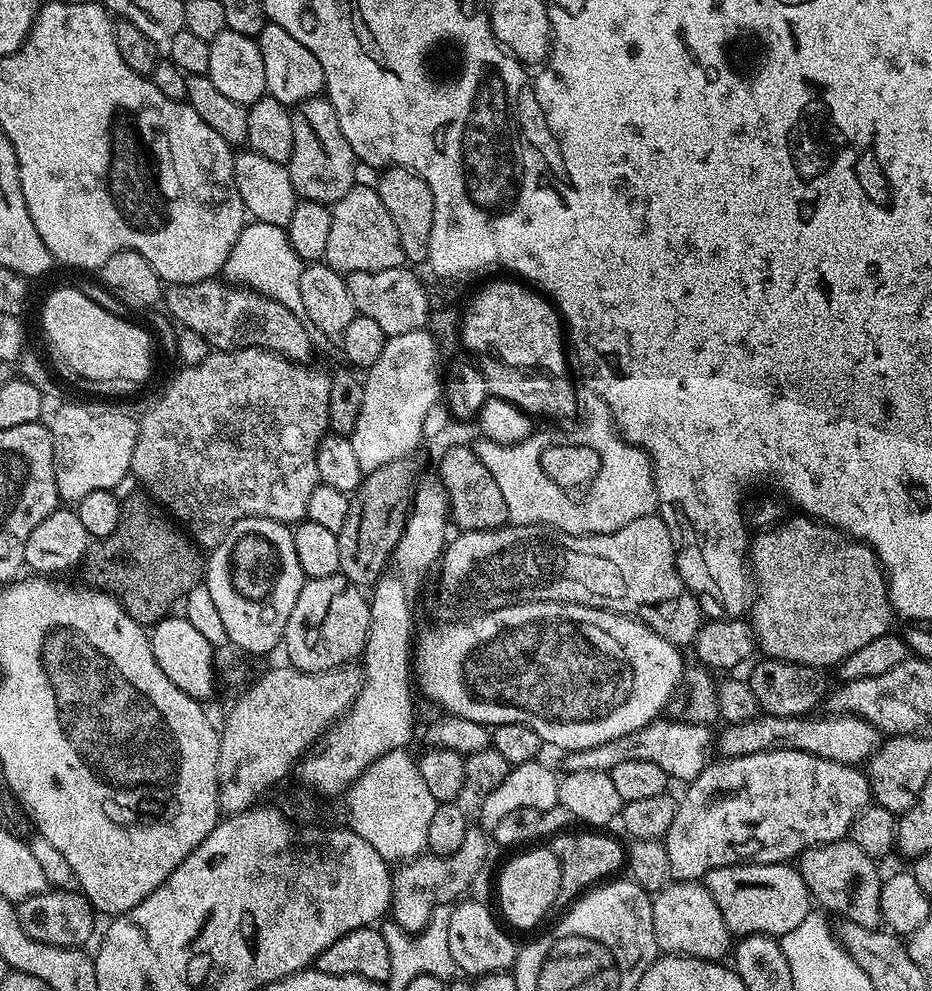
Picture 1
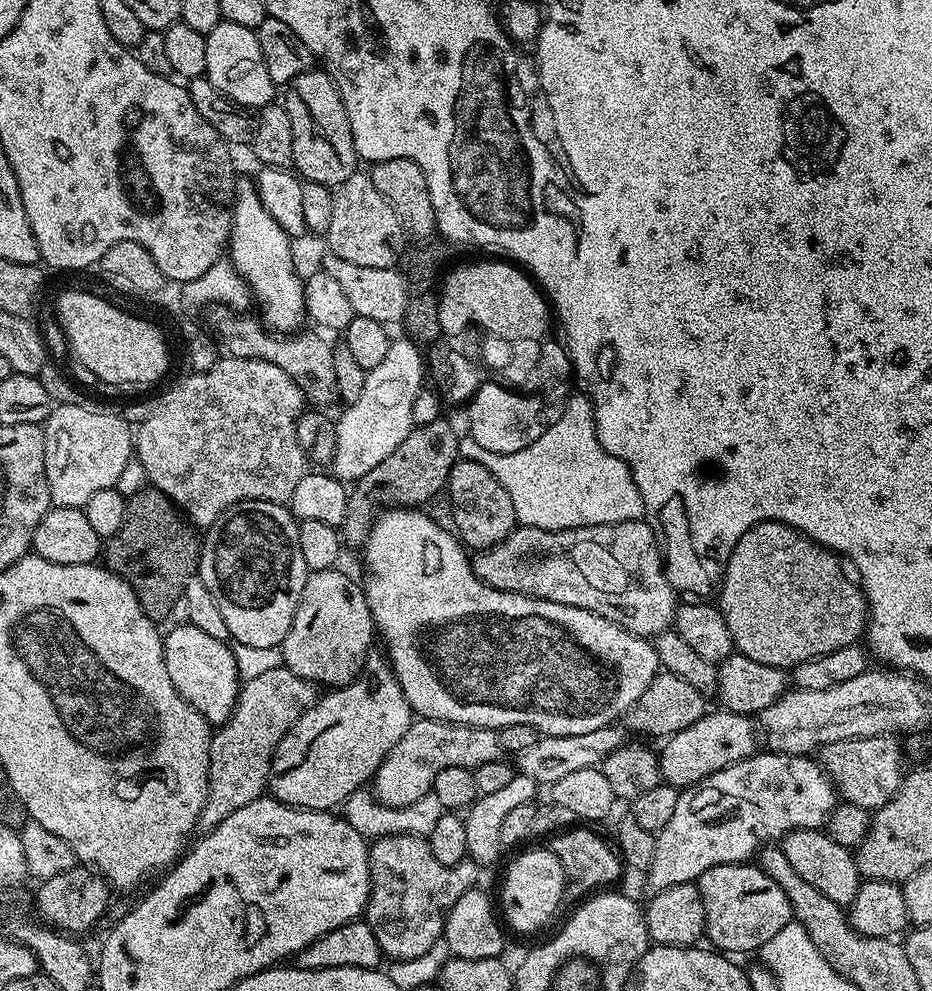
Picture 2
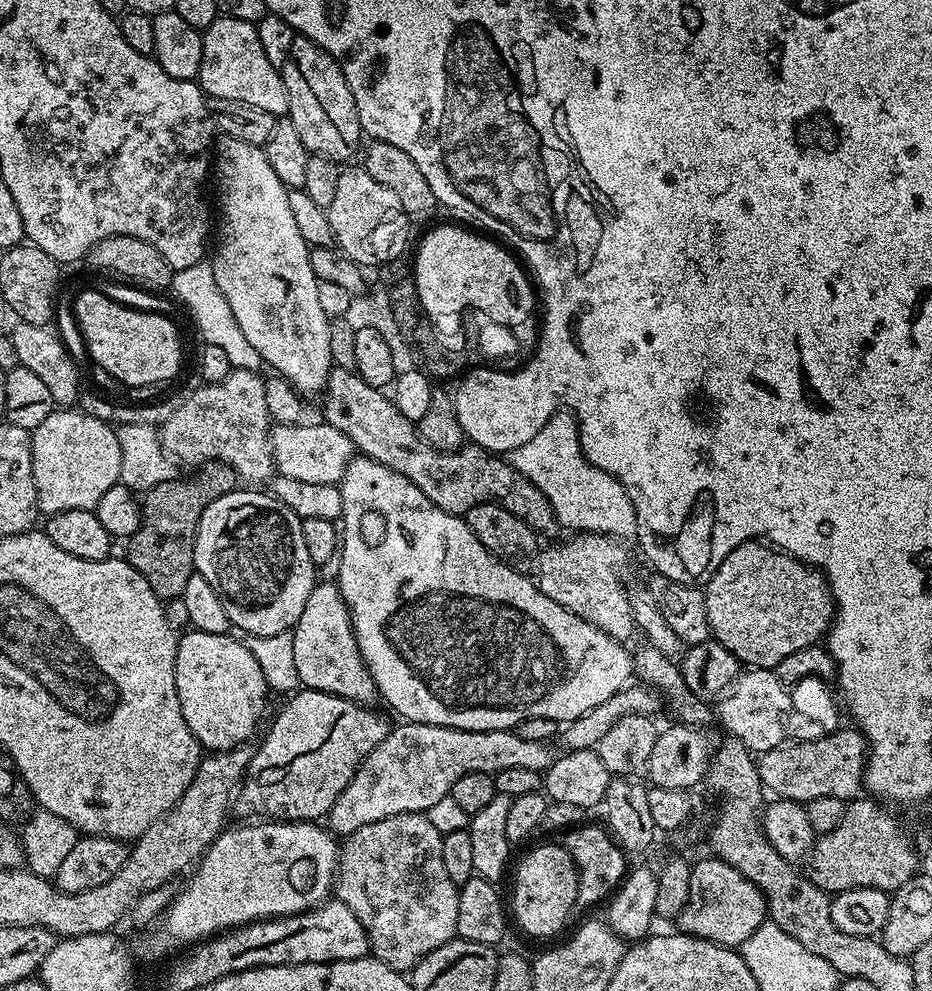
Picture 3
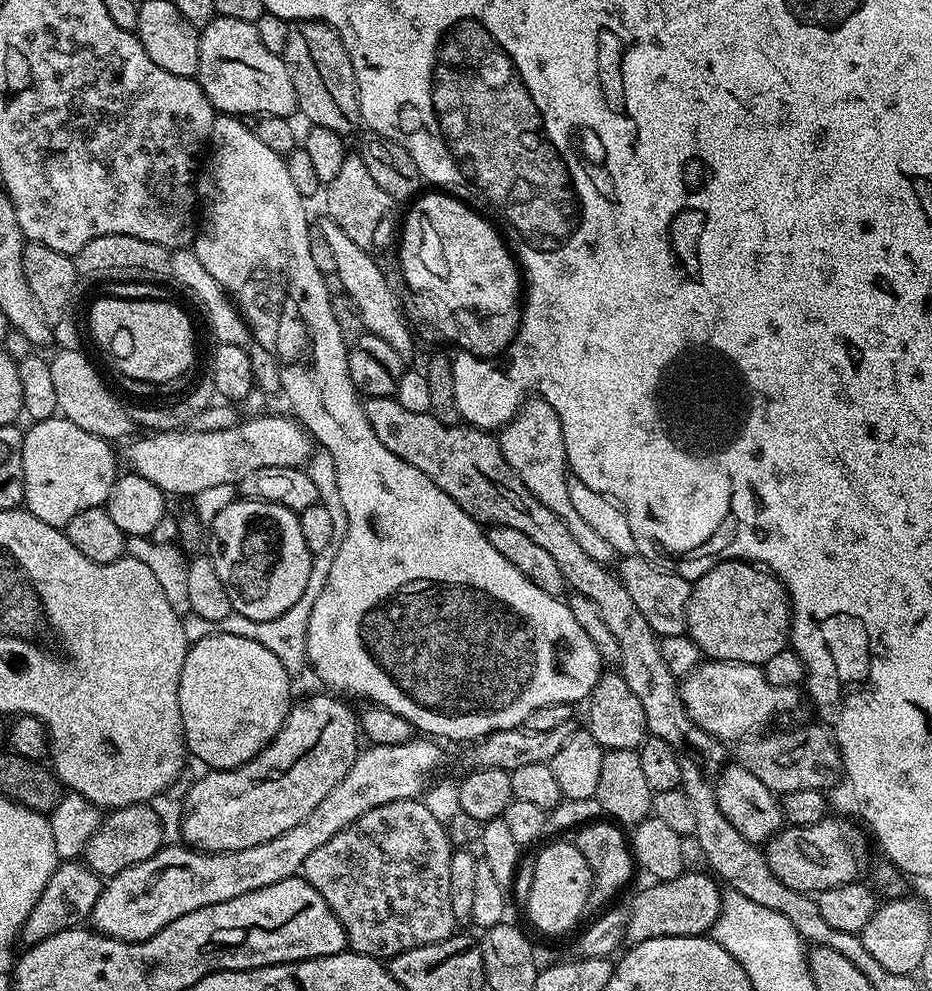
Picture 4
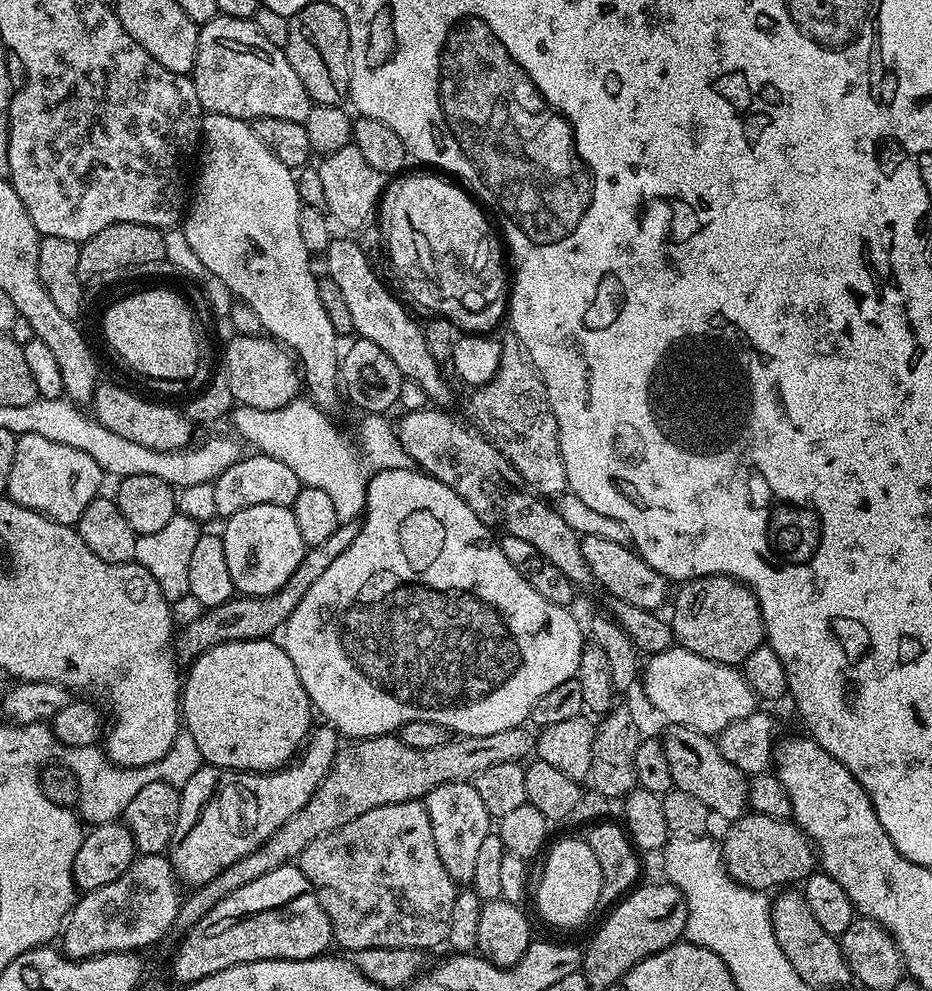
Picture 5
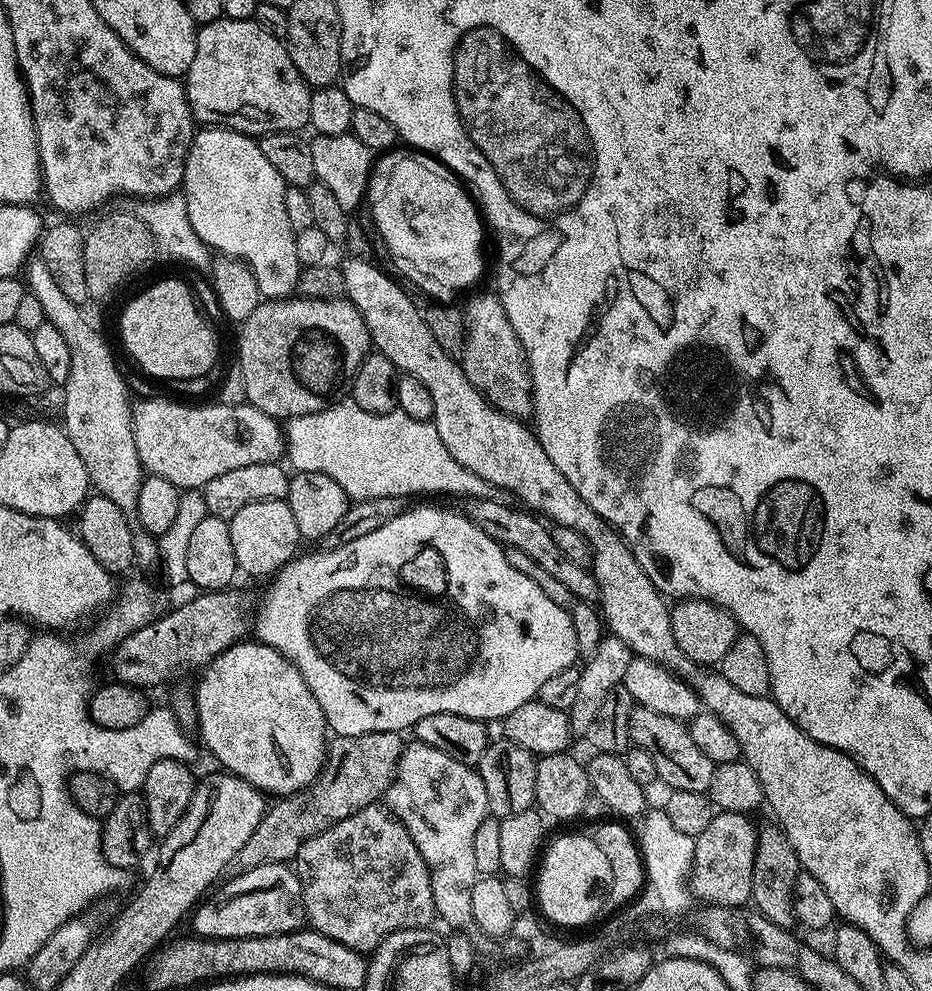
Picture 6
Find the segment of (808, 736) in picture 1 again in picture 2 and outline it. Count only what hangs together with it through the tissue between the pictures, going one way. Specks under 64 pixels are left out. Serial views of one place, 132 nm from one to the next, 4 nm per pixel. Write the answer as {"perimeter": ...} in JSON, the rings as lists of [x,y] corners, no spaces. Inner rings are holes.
{"perimeter":[[[705,711],[704,716],[698,718],[698,722],[694,722],[694,726],[686,726],[686,730],[678,730],[663,741],[664,749],[659,749],[658,752],[660,778],[663,783],[672,784],[678,790],[683,790],[692,784],[702,782],[702,778],[726,766],[734,766],[756,755],[757,721],[752,716],[744,716],[740,712],[719,711]]]}

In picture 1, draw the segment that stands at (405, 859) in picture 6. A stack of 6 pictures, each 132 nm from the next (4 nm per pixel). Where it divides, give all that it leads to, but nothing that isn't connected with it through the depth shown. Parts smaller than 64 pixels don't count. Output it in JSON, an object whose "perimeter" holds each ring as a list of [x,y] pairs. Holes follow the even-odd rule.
{"perimeter":[[[470,826],[466,830],[466,842],[462,842],[462,846],[454,850],[454,854],[421,854],[413,860],[401,863],[392,878],[391,919],[409,933],[423,931],[435,908],[451,905],[467,893],[464,891],[471,886],[472,879],[483,870],[484,863],[488,860],[488,844],[490,845],[489,833],[479,826]]]}

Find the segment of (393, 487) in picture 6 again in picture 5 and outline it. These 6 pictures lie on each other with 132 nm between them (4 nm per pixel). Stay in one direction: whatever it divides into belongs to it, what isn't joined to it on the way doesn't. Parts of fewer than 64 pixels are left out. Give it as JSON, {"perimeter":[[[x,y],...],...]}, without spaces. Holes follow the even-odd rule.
{"perimeter":[[[306,398],[292,400],[278,410],[256,410],[254,407],[237,405],[230,414],[230,421],[237,432],[256,449],[261,455],[266,455],[283,462],[290,470],[294,471],[303,487],[325,491],[333,501],[334,510],[338,514],[341,523],[356,520],[365,511],[367,505],[368,483],[377,472],[385,472],[388,469],[400,469],[409,467],[408,455],[402,450],[398,442],[395,427],[385,415],[368,414],[358,430],[358,456],[351,442],[336,428],[335,424],[327,417],[323,409],[317,407]]]}

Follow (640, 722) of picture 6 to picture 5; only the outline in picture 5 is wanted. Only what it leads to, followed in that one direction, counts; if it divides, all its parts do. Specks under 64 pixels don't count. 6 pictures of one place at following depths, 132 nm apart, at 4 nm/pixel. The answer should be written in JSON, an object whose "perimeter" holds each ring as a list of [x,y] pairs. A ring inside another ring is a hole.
{"perimeter":[[[668,724],[665,729],[662,743],[666,759],[670,761],[673,785],[686,794],[694,794],[694,798],[705,804],[713,817],[721,816],[724,822],[745,815],[748,808],[748,780],[738,766],[722,758],[722,750],[718,750],[715,739],[681,724]]]}

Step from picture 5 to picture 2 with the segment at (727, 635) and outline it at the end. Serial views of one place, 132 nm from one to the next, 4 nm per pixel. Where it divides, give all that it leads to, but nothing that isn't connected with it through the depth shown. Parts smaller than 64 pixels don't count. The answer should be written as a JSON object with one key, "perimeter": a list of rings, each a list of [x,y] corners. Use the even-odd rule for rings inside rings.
{"perimeter":[[[767,520],[761,524],[755,524],[750,530],[746,530],[746,534],[742,534],[742,538],[738,538],[738,542],[728,559],[728,565],[722,570],[724,581],[721,584],[719,581],[718,584],[718,592],[720,588],[718,607],[722,618],[726,618],[726,626],[730,630],[733,649],[741,656],[754,658],[754,662],[762,662],[766,666],[791,670],[802,662],[813,660],[822,654],[830,654],[834,650],[842,650],[842,646],[857,643],[865,635],[868,626],[868,599],[864,597],[864,590],[859,583],[851,575],[848,577],[844,573],[843,567],[845,568],[845,565],[837,553],[825,548],[823,544],[816,543],[815,540],[808,539],[803,532],[782,523],[781,520]]]}

